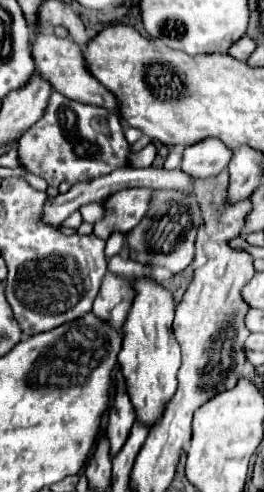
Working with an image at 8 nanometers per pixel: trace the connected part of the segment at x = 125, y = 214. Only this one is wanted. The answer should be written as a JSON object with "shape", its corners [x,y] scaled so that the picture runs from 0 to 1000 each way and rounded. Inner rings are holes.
{"shape":[[[515,380],[492,388],[447,388],[394,413],[402,437],[356,457],[356,478],[409,486],[432,470],[500,470],[545,441],[576,409],[576,388],[561,380]]]}

